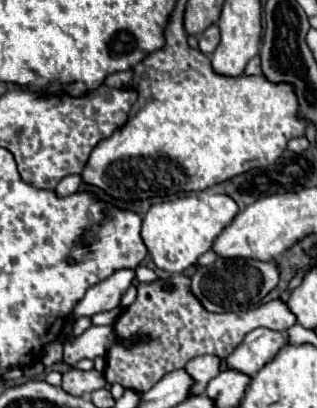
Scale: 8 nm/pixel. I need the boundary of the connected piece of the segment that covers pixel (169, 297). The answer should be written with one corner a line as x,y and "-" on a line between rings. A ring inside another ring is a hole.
175,274
165,282
173,284
175,290
165,292
161,280
153,284
139,284
137,300
129,308
125,308
123,314
117,318
115,326
153,326
153,334
149,334
151,342
147,344
139,344
135,348
113,346
107,352
105,378
109,384
117,382
123,388
147,392
167,372
183,368
191,358
197,358
203,354
215,354
219,358
227,358
243,342
245,334
259,326
285,332
285,328
295,324
295,314
289,310
287,302
279,298
269,300
267,304
261,304
255,310
213,314
213,312
207,312
201,306
201,302
191,294
187,276

